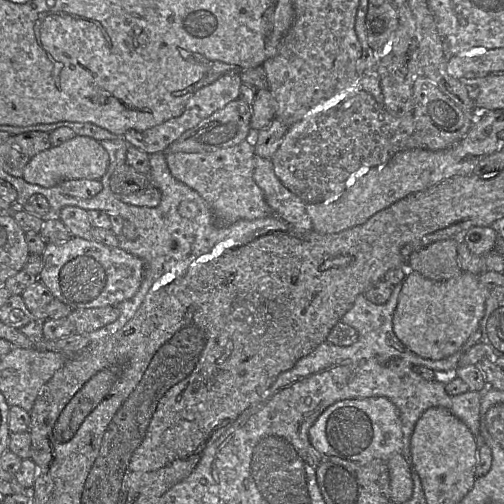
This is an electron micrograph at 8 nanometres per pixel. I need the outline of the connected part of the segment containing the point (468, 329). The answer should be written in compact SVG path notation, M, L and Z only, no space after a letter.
M409 272L402 281L397 307L393 314L393 331L397 338L416 355L426 359L441 360L458 351L467 339L479 330L489 293L490 288L480 282L478 274L461 272L449 280L434 281L418 272Z

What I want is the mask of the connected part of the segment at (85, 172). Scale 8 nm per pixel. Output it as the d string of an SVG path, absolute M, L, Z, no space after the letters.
M75 135L61 145L50 147L35 155L24 168L22 179L30 184L51 188L66 180L100 180L107 172L108 166L109 154L99 141Z

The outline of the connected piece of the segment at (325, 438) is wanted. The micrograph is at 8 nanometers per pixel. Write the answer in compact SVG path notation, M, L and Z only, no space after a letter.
M377 396L342 400L329 406L313 423L308 432L313 448L321 457L338 457L358 464L375 459L389 460L397 453L402 454L403 433L399 411L386 397Z

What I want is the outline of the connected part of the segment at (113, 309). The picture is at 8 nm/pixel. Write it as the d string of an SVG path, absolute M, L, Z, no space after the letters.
M105 306L72 310L67 319L73 324L75 334L86 334L113 323L119 315L117 306Z

